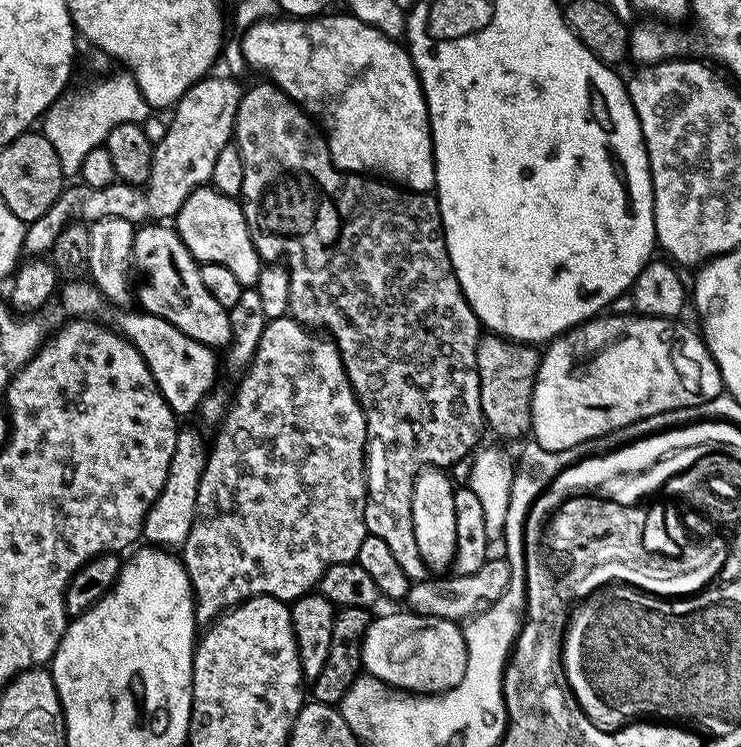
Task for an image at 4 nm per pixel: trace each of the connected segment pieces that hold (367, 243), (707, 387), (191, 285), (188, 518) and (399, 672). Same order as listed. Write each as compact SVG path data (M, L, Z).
M263 82L264 84L256 84L252 89L245 91L240 98L240 105L238 106L238 114L236 115L236 127L234 129L234 143L236 149L240 151L240 161L244 167L244 181L242 182L242 190L239 194L239 199L242 201L242 207L244 210L244 217L248 223L248 229L250 230L250 238L254 242L256 247L256 253L260 256L261 261L264 262L280 262L283 261L285 256L286 267L288 269L288 277L290 278L290 306L288 311L293 320L304 325L309 330L323 330L331 339L334 341L336 349L340 352L340 357L344 363L344 369L348 375L348 381L352 383L352 388L356 391L356 397L358 402L362 406L364 411L364 417L368 423L368 446L366 449L366 479L368 482L368 502L369 505L364 514L364 521L368 527L368 535L377 535L378 538L382 538L383 541L390 546L391 553L394 554L395 561L398 562L399 566L402 566L402 570L408 576L408 579L412 582L429 579L430 569L424 565L424 559L422 554L418 554L418 542L414 542L414 522L412 521L412 487L416 481L416 477L421 472L425 471L429 466L433 468L439 468L441 470L451 469L451 464L456 464L464 455L467 457L469 453L473 451L481 443L480 431L485 431L486 425L484 423L484 415L480 409L480 387L478 386L478 370L476 369L476 343L480 341L482 335L482 325L478 317L474 314L474 310L470 306L470 302L462 294L462 286L458 282L458 278L454 274L454 266L450 262L450 254L448 253L448 247L444 241L444 223L440 217L440 201L436 199L435 195L426 192L414 192L403 186L397 186L392 182L385 182L380 178L369 178L364 174L357 174L355 172L343 172L339 166L336 165L332 160L332 155L328 149L328 141L322 135L321 129L317 127L311 116L304 111L300 105L295 104L283 90L276 87L271 82Z
M600 314L551 341L543 349L536 375L531 439L544 450L570 450L570 446L605 436L647 416L698 407L717 399L725 391L724 380L710 350L704 345L703 335L695 327L676 323L680 322L662 316Z
M148 222L137 227L132 247L134 296L139 307L152 316L170 322L182 334L207 344L213 350L227 349L232 343L229 309L218 302L202 286L200 264L192 257L175 227L164 222Z
M181 427L177 431L174 458L170 458L170 470L166 476L164 489L161 490L144 519L142 536L149 545L165 550L183 549L186 538L190 534L190 526L194 526L198 486L204 477L204 468L208 465L208 453L209 449L206 444L204 448L203 438L194 429Z
M411 610L377 615L370 622L360 647L360 662L367 675L408 694L443 694L466 674L464 629L455 620L420 616Z

